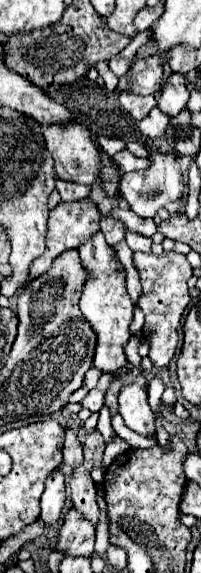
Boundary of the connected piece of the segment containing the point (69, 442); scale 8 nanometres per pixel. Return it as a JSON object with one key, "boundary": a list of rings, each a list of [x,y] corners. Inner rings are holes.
{"boundary":[[[65,428],[65,444],[63,444],[63,460],[71,468],[79,468],[83,464],[83,444],[77,440],[71,428]]]}

